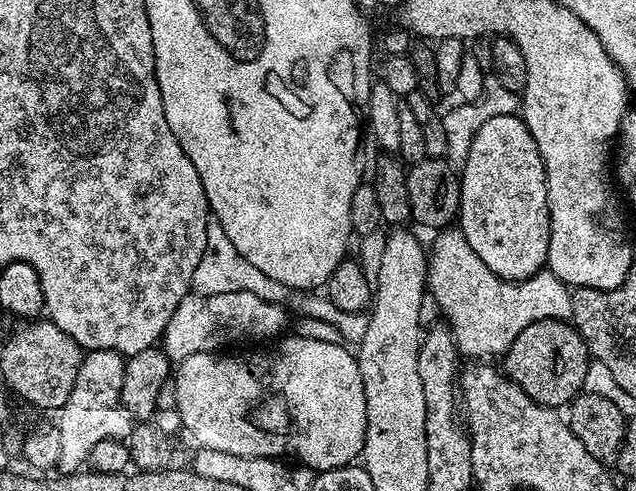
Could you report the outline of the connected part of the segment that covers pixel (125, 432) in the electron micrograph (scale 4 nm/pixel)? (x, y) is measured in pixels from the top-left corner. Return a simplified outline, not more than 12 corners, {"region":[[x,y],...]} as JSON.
{"region":[[83,355],[57,413],[58,468],[77,473],[96,442],[125,441],[126,360]]}

